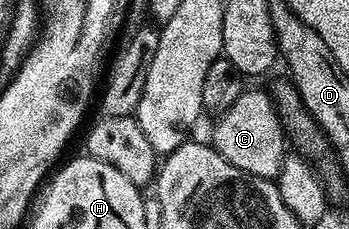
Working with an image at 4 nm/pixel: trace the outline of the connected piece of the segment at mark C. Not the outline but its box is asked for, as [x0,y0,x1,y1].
[210,88,286,181]

